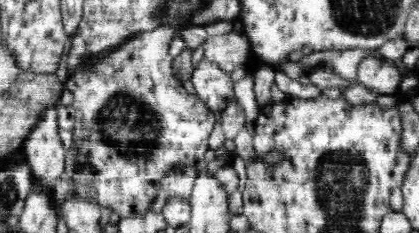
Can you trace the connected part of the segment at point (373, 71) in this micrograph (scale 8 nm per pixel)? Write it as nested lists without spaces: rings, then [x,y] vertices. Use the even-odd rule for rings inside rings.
[[[369,58],[363,60],[358,67],[356,84],[369,88],[380,95],[395,95],[399,91],[402,78],[402,73],[390,63]]]

